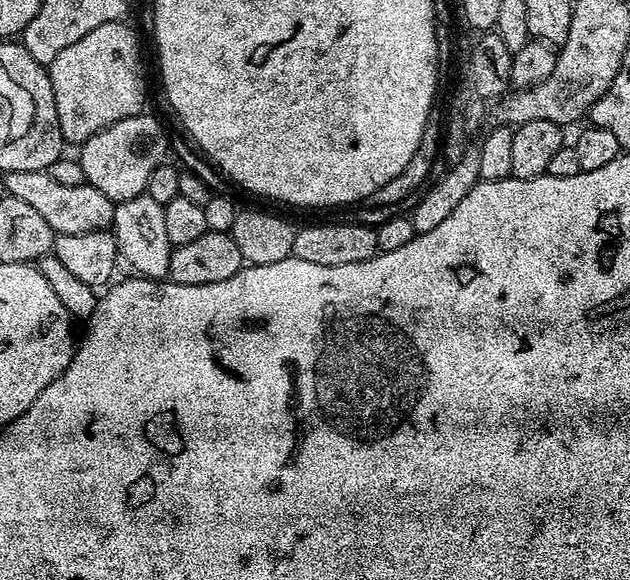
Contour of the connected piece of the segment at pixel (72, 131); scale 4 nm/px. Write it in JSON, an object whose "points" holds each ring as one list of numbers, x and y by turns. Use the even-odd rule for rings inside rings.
{"points":[[122,21,94,28,94,32,70,44,70,48,66,48,47,67,65,143,83,144,112,124,145,113,148,82,140,63,140,42,128,25,127,21]]}

